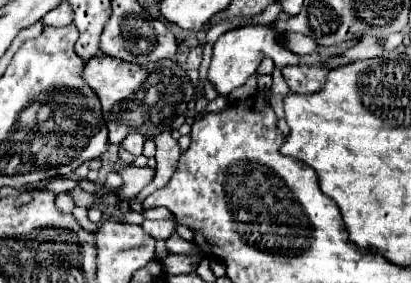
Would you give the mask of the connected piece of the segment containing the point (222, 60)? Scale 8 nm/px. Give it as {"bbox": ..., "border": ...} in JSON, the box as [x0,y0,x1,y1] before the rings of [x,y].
{"bbox":[207,24,299,96],"border":[[[273,24],[241,26],[235,30],[229,30],[229,32],[221,34],[213,46],[213,58],[211,58],[207,78],[215,84],[215,88],[221,96],[227,96],[231,90],[243,86],[255,74],[259,62],[265,56],[269,56],[275,62],[275,68],[279,68],[279,70],[283,70],[287,66],[299,66],[299,56],[281,44],[281,34]]]}

